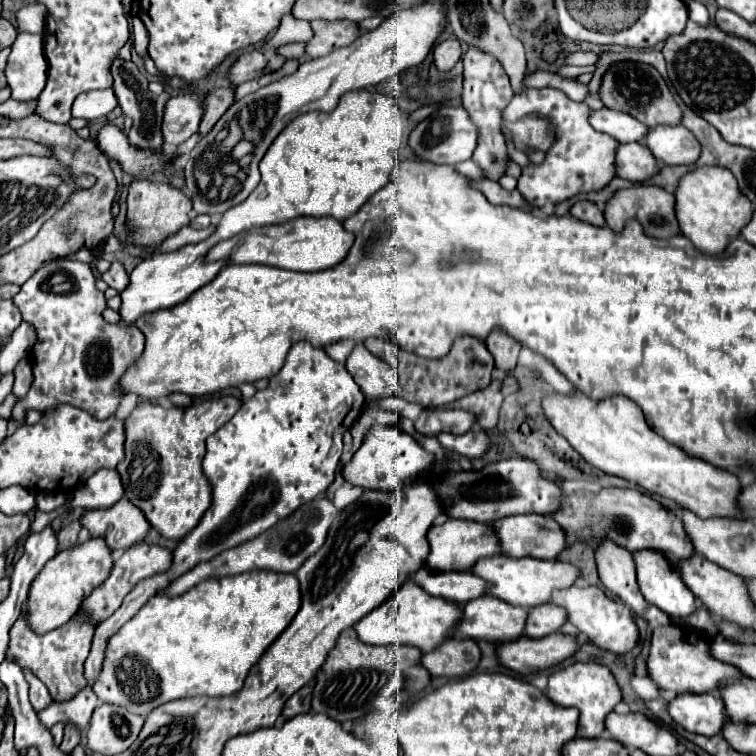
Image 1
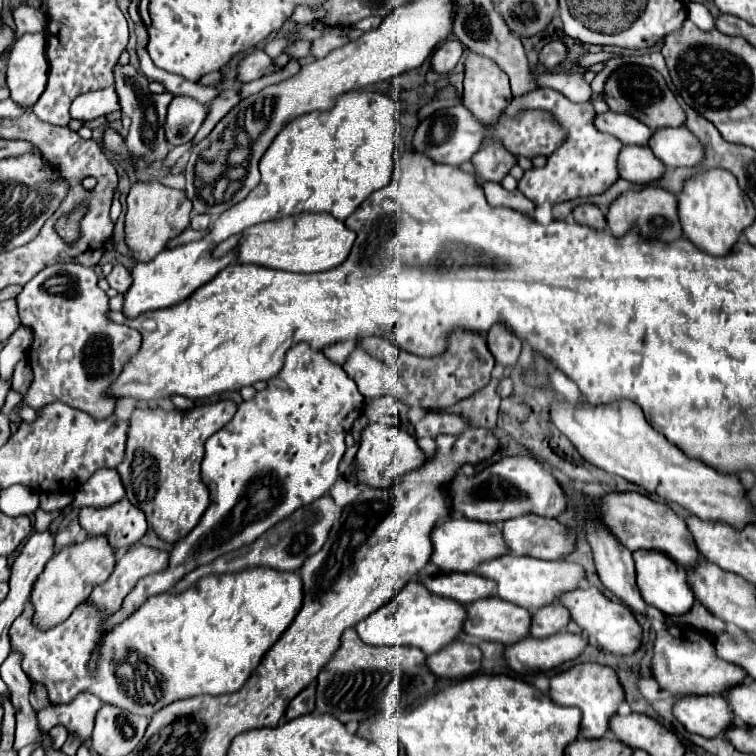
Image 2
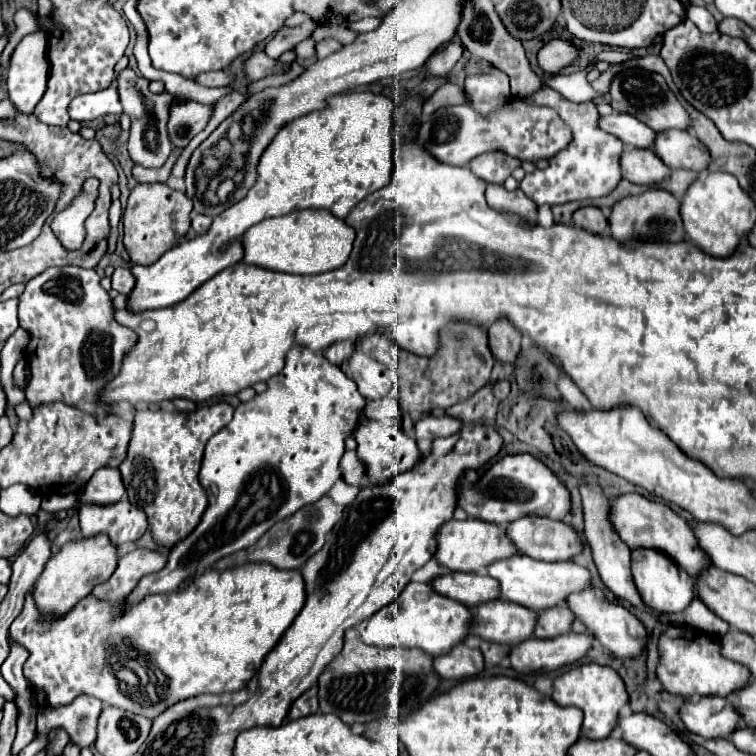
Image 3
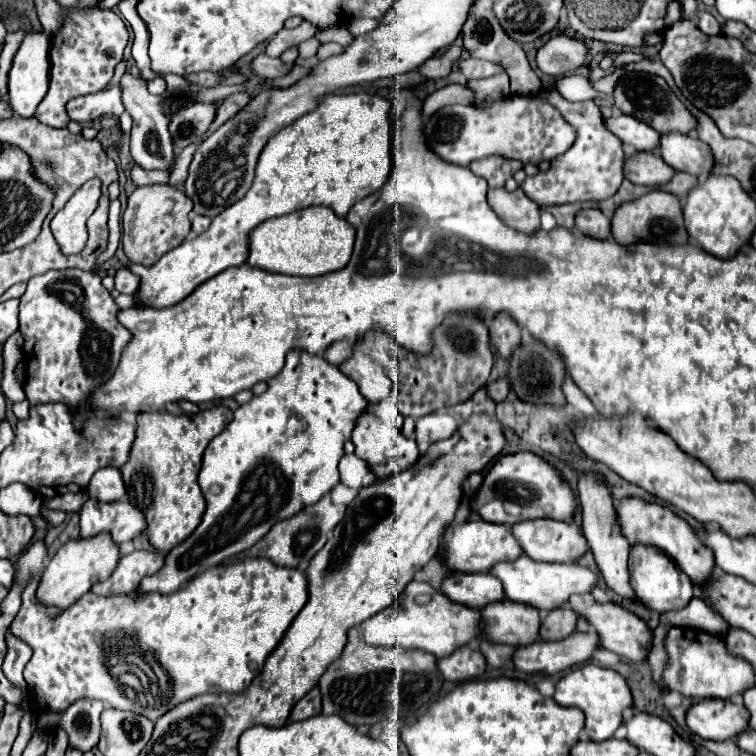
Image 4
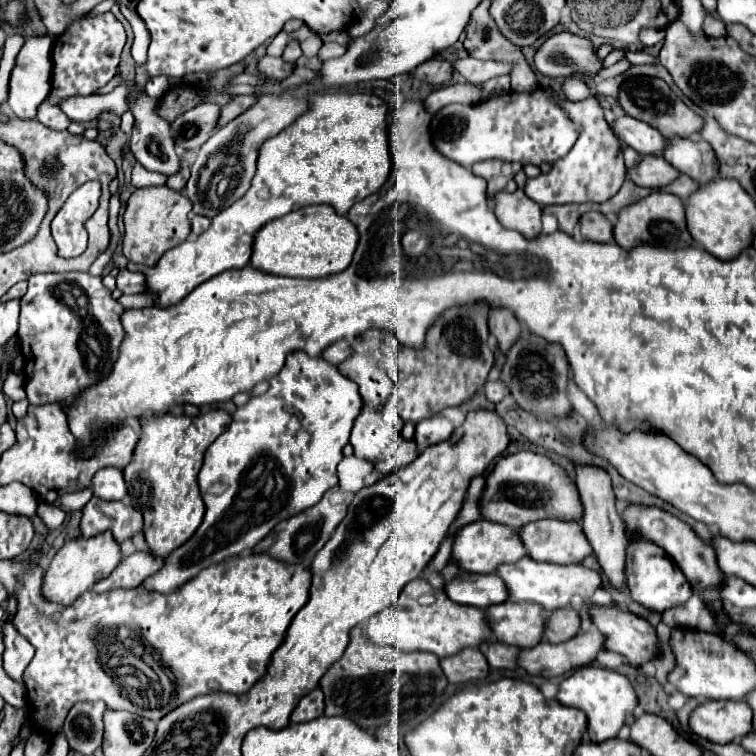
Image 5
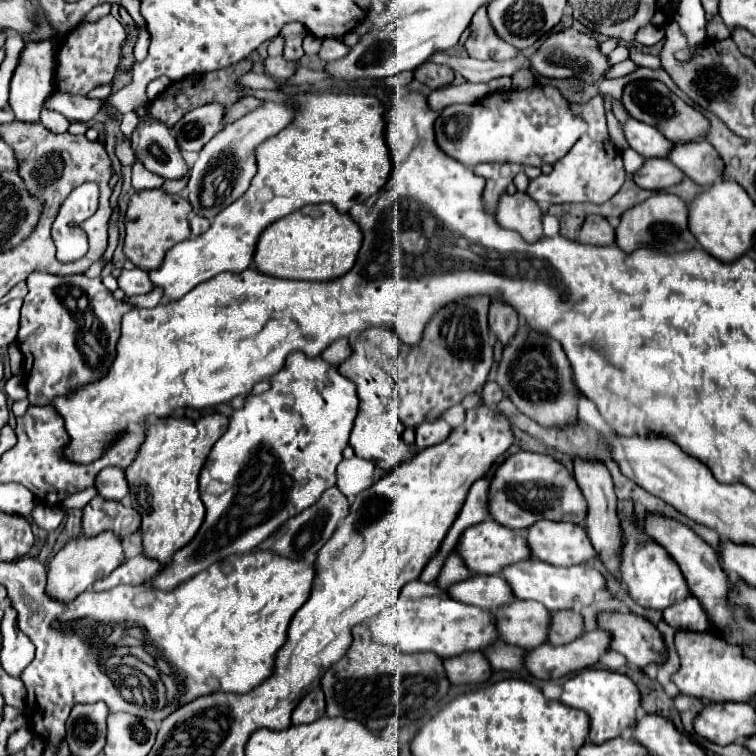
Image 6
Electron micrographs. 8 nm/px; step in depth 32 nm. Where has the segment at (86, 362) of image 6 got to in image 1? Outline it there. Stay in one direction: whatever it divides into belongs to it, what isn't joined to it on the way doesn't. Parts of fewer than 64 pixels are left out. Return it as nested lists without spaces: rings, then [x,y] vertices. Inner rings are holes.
[[[54,260],[42,266],[14,296],[14,304],[20,308],[22,320],[36,328],[36,344],[30,350],[30,362],[34,372],[34,382],[28,394],[14,406],[12,420],[24,422],[26,410],[40,410],[52,408],[56,404],[72,404],[90,412],[94,418],[104,420],[112,416],[118,408],[122,392],[118,392],[120,376],[126,372],[130,364],[142,354],[144,350],[144,336],[138,328],[124,328],[122,324],[110,324],[104,320],[102,312],[106,310],[106,296],[96,288],[94,272],[88,264],[76,260]]]

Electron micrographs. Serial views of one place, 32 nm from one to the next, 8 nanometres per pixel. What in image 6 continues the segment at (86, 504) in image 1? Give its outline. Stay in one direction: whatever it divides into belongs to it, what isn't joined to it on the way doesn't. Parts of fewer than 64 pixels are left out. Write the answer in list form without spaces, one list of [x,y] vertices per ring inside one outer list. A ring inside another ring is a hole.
[[[104,468],[96,478],[96,488],[106,500],[122,500],[128,494],[128,482],[122,468]]]

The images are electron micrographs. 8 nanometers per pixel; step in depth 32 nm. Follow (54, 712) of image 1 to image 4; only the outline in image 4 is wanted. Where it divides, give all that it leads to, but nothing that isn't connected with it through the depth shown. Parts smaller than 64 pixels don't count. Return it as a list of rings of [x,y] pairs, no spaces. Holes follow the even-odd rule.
[[[78,700],[64,714],[56,714],[56,724],[66,730],[70,746],[80,752],[90,752],[100,742],[100,714],[102,702]]]

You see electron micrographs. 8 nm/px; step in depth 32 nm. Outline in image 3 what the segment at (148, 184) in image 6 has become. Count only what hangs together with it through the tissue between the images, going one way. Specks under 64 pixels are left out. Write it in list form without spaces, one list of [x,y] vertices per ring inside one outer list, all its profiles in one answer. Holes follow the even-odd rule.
[[[175,147],[164,166],[160,168],[148,169],[144,168],[144,166],[134,166],[134,168],[132,168],[132,176],[136,178],[138,184],[146,184],[146,182],[166,182],[180,152],[182,152],[182,150],[178,150],[178,148]]]

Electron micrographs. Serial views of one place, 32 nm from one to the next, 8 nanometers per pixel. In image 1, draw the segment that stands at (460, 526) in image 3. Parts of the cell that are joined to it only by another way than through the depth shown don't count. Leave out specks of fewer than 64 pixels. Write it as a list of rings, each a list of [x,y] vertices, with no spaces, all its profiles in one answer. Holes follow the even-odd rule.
[[[448,518],[442,524],[436,524],[428,532],[428,542],[430,542],[430,554],[426,560],[426,566],[434,570],[472,570],[472,564],[476,560],[482,560],[484,556],[494,556],[500,554],[500,540],[496,540],[496,530],[490,524],[480,524],[480,522],[470,522],[470,520],[452,520]]]

